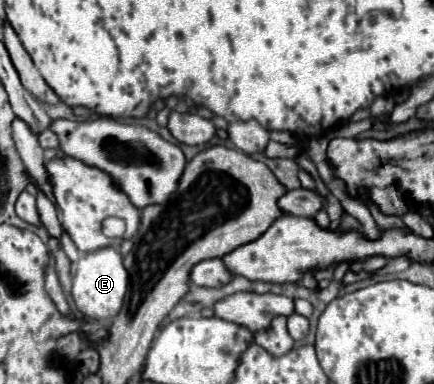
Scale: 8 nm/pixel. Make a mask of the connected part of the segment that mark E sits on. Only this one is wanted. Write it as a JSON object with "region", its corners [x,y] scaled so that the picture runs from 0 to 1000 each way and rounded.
{"region":[[[143,607],[141,628],[147,656],[175,698],[164,768],[173,779],[182,815],[200,831],[214,831],[214,836],[265,831],[279,794],[283,794],[283,773],[288,773],[293,742],[297,742],[297,716],[293,716],[293,701],[283,695],[279,659],[265,643],[237,643],[224,654],[191,659],[173,643],[168,622],[154,607]]]}

